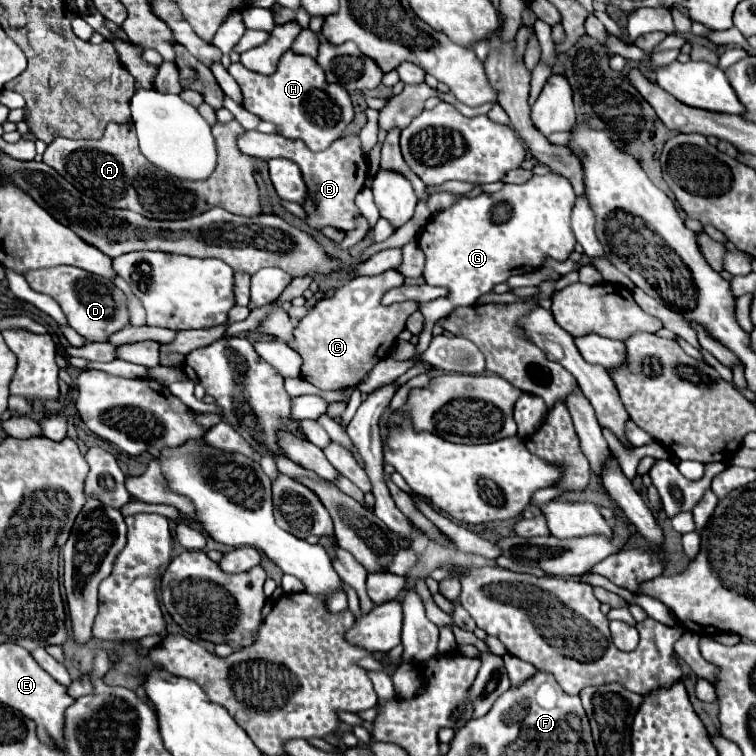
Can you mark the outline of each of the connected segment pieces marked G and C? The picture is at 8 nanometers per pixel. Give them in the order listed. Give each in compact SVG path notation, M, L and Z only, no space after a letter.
M549 172L545 176L531 176L525 184L505 184L495 194L461 198L451 208L435 214L419 238L419 248L425 252L423 278L429 286L449 288L449 296L419 304L425 326L413 358L421 358L431 342L435 320L449 314L449 310L473 306L493 286L513 274L527 274L541 268L547 258L565 262L575 250L575 238L569 226L573 206L575 194L571 184L559 174Z
M387 270L379 276L361 276L349 280L345 286L335 290L331 298L323 298L305 318L301 318L293 330L293 340L287 342L287 346L293 348L303 358L301 378L311 382L319 390L343 390L343 388L357 386L377 362L389 358L397 336L401 334L401 330L405 330L407 318L417 310L415 302L381 306L383 294L401 284L403 284L403 276L397 270Z

